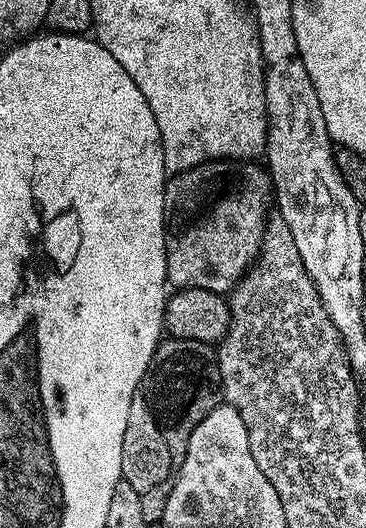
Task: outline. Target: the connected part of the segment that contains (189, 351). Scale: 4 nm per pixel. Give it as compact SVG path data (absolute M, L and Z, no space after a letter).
M163 339L158 342L144 378L144 396L160 418L162 438L168 443L174 463L182 462L192 431L220 401L218 367L206 349L205 344L196 341Z

